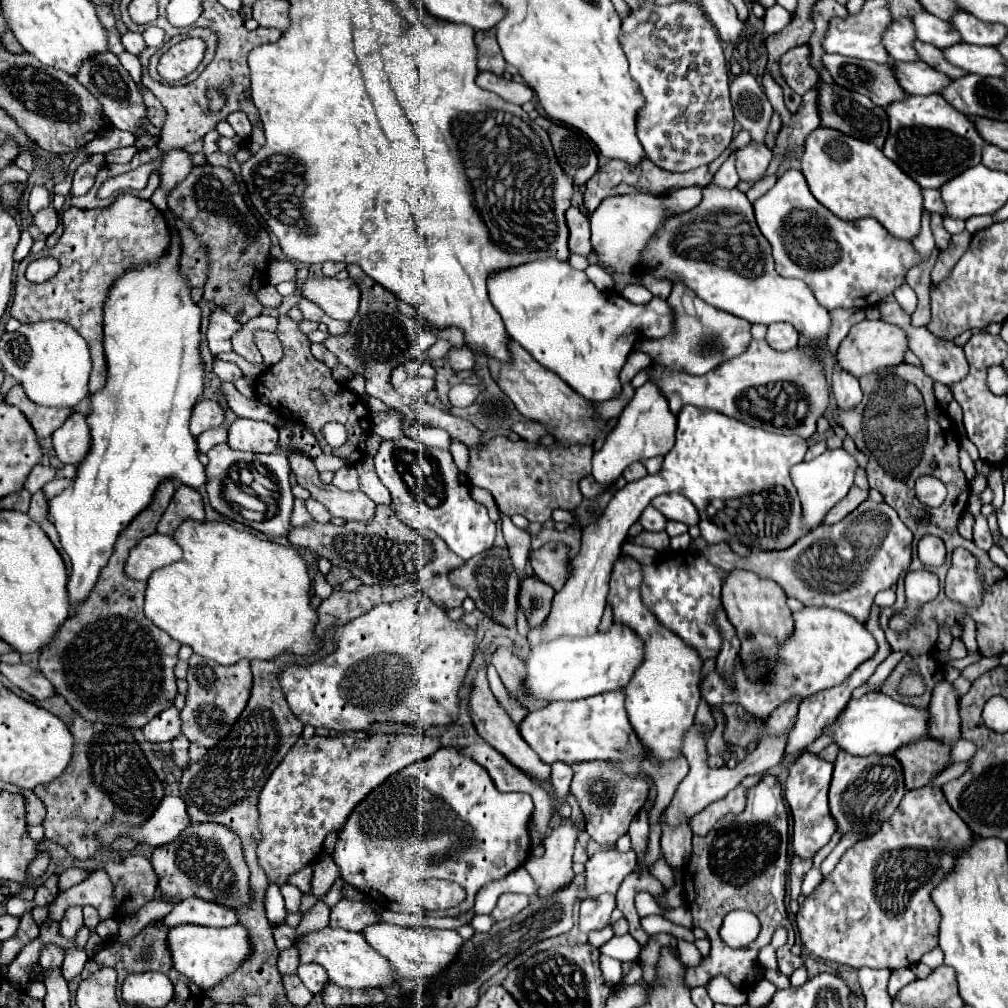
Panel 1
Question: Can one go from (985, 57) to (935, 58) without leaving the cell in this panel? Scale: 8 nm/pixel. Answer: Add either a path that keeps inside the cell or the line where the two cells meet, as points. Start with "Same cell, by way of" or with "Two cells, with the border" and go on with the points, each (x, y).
Two cells, with the border (943, 50), (944, 56), (952, 64), (955, 64), (957, 67), (962, 68), (962, 70), (965, 70), (967, 73)

